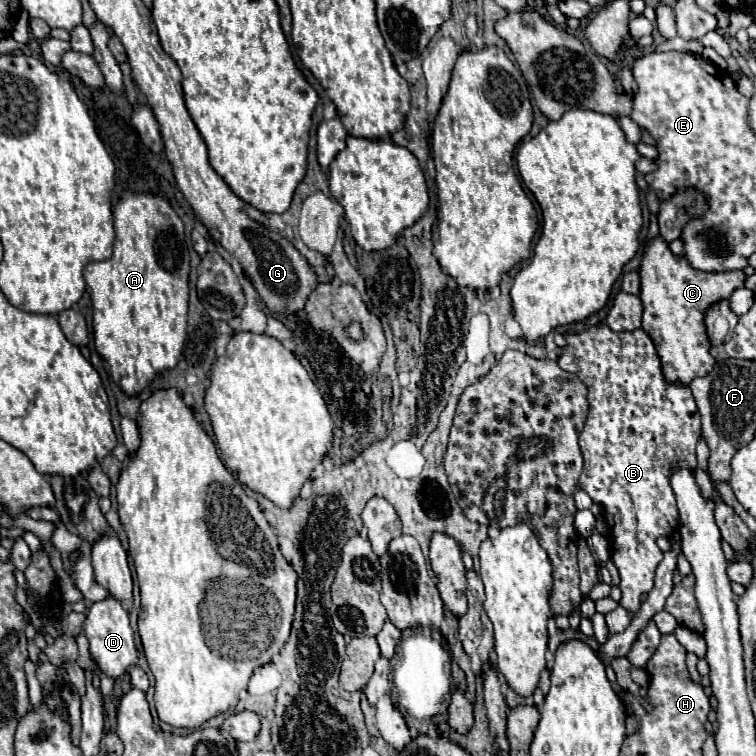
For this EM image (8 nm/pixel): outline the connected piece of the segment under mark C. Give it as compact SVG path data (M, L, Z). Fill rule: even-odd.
M660 235L650 239L642 255L640 265L642 291L640 299L644 305L642 329L652 337L656 351L662 361L662 371L670 383L690 383L694 377L704 377L714 367L714 357L710 355L710 341L706 335L704 317L706 311L732 295L734 289L744 287L742 271L724 271L724 273L706 273L692 269L686 257L676 257L668 241Z

